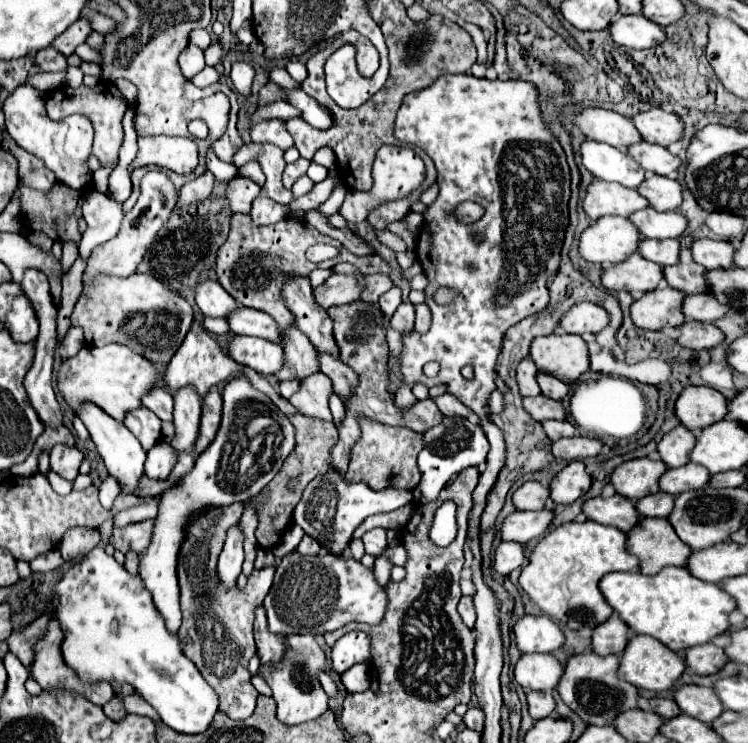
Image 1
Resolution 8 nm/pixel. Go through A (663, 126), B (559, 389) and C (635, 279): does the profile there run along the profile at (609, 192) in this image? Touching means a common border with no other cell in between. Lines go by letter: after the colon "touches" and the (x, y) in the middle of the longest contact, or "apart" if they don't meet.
A: apart
B: apart
C: apart

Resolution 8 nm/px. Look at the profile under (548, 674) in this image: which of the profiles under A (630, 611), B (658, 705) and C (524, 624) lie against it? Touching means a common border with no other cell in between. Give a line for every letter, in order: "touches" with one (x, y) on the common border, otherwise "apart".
A: apart
B: apart
C: touches (537, 652)

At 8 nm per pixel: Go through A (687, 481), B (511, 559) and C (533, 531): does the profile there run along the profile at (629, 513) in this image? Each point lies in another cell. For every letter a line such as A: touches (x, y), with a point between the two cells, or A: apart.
A: apart
B: apart
C: apart

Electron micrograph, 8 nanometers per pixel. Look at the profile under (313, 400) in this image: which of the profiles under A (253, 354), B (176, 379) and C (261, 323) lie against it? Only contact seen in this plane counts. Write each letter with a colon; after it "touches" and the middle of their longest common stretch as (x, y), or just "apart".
A: apart
B: touches (293, 405)
C: apart

